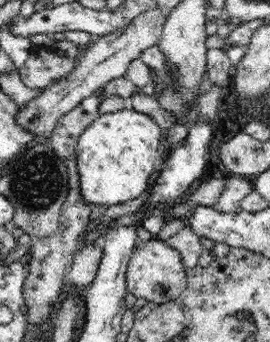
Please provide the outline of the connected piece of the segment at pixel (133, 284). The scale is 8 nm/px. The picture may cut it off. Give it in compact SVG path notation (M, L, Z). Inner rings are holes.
M152 239L146 243L140 242L128 263L127 290L136 298L145 298L156 304L164 304L170 300L176 300L187 288L187 270L182 263L182 257L174 248L158 239Z

